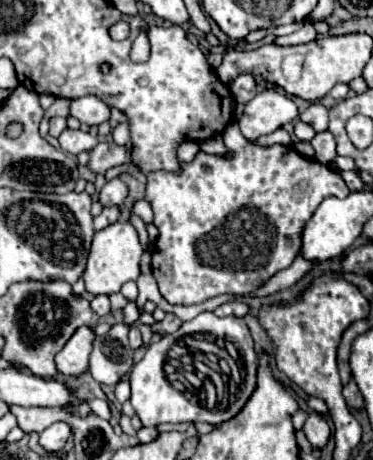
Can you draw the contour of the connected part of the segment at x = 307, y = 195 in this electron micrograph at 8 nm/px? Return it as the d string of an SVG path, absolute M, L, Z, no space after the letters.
M233 120L225 132L223 142L227 146L225 156L199 152L191 162L181 162L179 172L149 172L145 198L153 208L153 224L159 228L155 240L151 270L159 284L161 296L169 304L201 304L219 294L249 294L269 280L277 270L287 268L299 248L301 234L317 206L327 196L345 198L349 188L343 178L319 164L307 160L293 148L285 146L259 146L241 136L239 124Z

